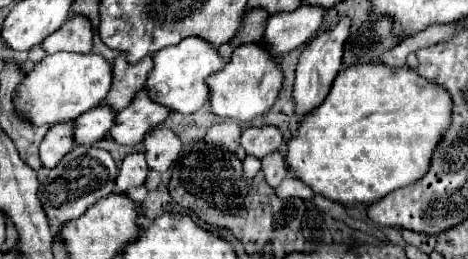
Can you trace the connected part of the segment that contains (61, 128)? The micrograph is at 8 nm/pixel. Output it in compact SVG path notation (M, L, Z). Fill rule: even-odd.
M74 122L54 124L40 146L40 160L44 168L54 168L74 146Z

